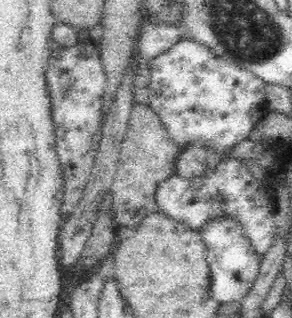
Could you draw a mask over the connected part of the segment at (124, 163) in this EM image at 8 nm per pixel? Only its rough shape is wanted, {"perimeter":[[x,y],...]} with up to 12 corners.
{"perimeter":[[133,104],[113,175],[113,217],[131,230],[159,209],[181,149]]}

